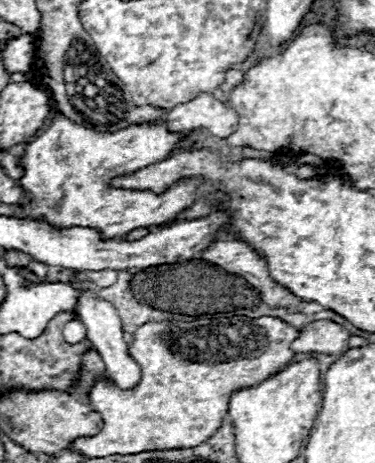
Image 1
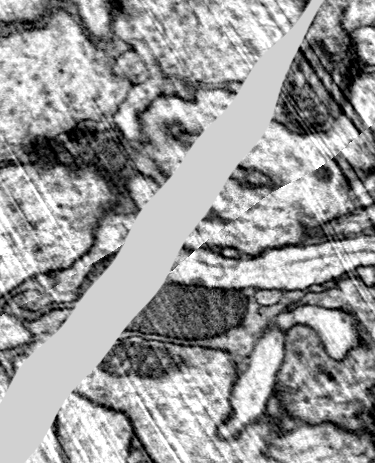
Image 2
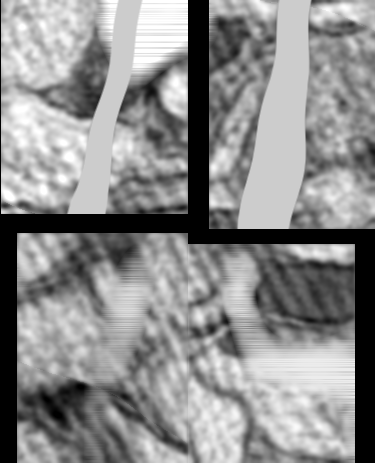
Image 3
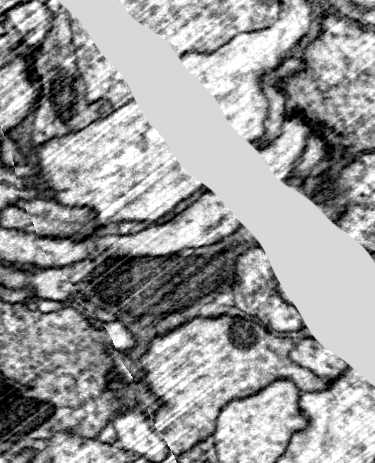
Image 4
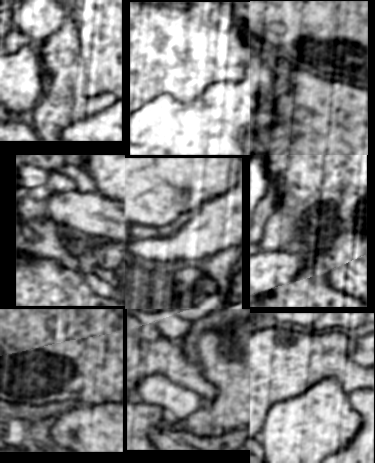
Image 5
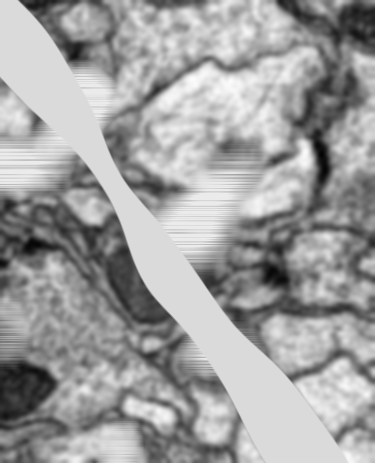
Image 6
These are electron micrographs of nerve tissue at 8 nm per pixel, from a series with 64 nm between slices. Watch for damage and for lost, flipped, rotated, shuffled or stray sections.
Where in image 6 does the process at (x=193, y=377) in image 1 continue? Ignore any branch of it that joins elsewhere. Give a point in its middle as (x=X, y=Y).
(x=298, y=344)

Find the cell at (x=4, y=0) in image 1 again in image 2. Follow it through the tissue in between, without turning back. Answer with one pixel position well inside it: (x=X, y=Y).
(x=362, y=10)

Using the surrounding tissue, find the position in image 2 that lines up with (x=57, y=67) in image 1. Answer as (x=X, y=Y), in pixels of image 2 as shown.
(x=337, y=60)

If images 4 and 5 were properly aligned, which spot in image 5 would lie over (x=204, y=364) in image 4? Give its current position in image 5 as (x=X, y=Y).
(x=244, y=350)

